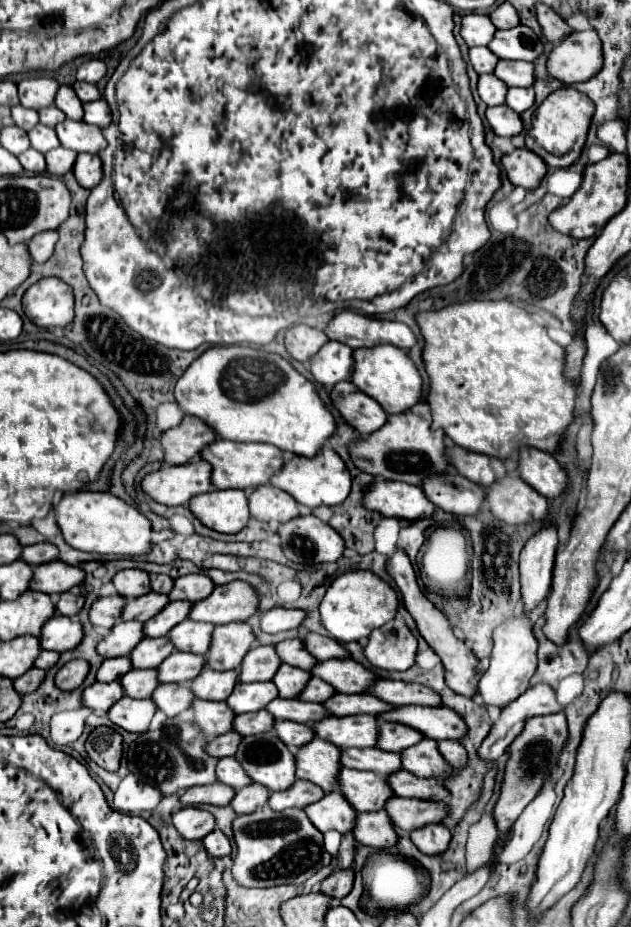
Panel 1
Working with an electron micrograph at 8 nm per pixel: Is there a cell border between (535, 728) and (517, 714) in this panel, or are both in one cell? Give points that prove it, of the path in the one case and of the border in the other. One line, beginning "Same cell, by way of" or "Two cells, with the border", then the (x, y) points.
Two cells, with the border (507, 754), (508, 747), (518, 738), (518, 735), (522, 733), (526, 721), (528, 719), (533, 719), (537, 716), (551, 715), (554, 713), (561, 712)

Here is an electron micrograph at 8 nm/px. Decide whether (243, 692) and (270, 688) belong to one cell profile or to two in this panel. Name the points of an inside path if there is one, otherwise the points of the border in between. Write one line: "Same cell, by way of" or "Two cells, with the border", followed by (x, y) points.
Same cell, by way of (256, 687)

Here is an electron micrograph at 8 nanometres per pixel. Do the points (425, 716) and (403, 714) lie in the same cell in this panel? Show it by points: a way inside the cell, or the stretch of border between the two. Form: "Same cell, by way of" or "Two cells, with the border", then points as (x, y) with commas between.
Same cell, by way of (414, 717)

